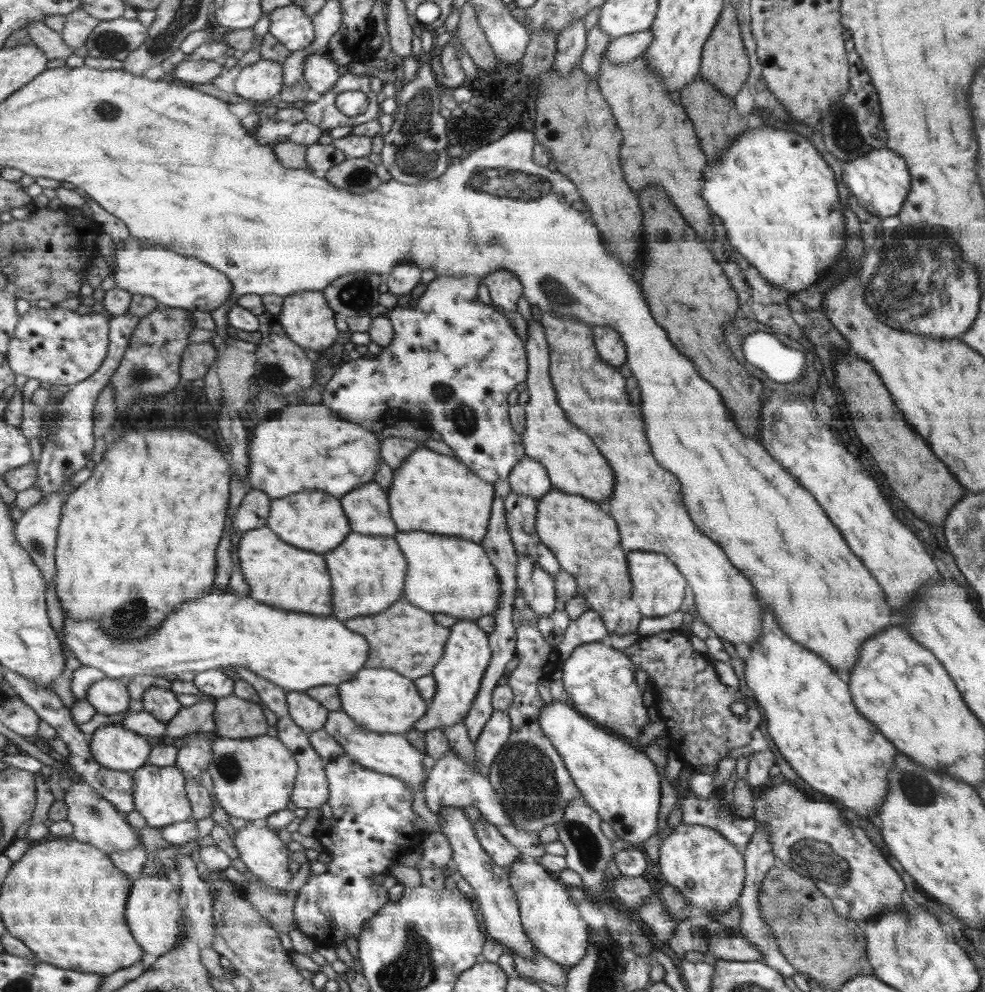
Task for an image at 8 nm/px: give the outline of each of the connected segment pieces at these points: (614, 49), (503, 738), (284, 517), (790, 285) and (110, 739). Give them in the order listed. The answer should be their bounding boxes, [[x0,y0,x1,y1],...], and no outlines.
[[602,29,654,63],[475,710,511,770],[266,491,352,552],[702,125,845,296],[92,722,155,773]]

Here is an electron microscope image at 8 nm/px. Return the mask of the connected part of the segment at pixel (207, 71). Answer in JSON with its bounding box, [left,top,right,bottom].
[172,57,223,85]

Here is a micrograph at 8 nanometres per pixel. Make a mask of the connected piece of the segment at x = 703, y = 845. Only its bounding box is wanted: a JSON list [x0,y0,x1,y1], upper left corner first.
[659,825,744,914]

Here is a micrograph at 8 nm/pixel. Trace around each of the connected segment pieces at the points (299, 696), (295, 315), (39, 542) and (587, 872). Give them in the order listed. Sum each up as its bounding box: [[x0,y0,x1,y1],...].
[[288,691,330,732],[278,291,340,350],[16,467,94,588],[556,798,615,895]]

